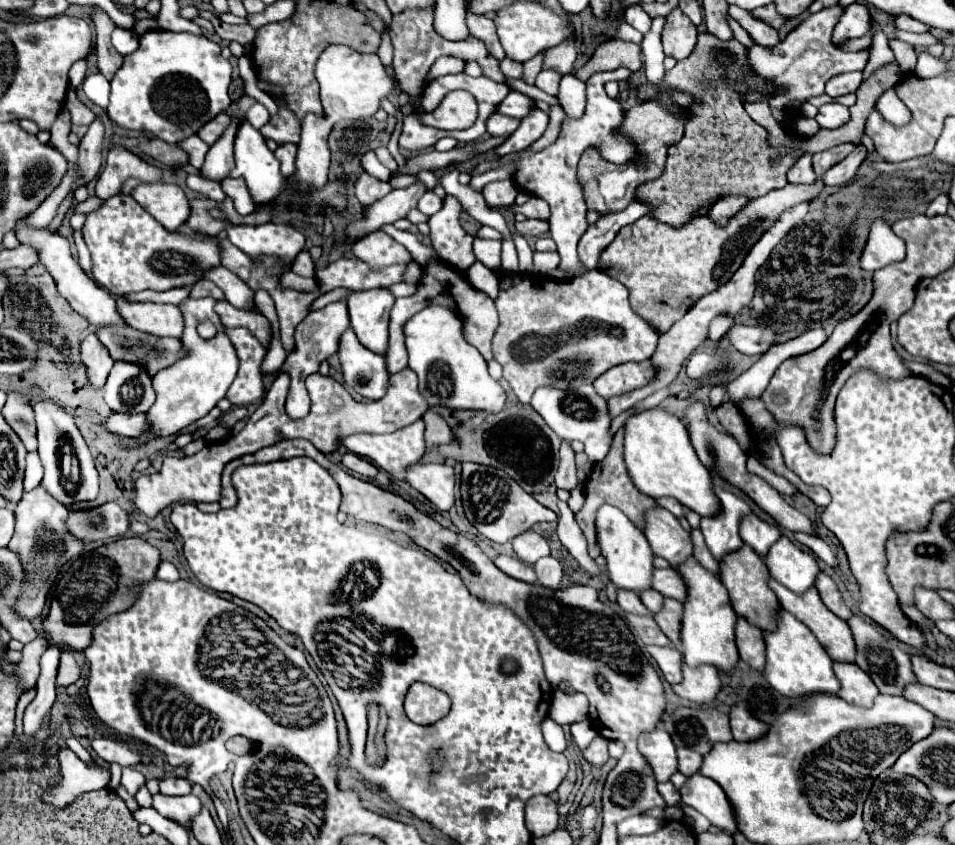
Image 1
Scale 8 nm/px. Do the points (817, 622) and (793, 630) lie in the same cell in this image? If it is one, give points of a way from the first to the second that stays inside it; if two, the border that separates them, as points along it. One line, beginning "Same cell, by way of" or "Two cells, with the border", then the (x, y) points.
Two cells, with the border (782, 610), (788, 611), (795, 619), (804, 623), (826, 649), (829, 657), (834, 662)

